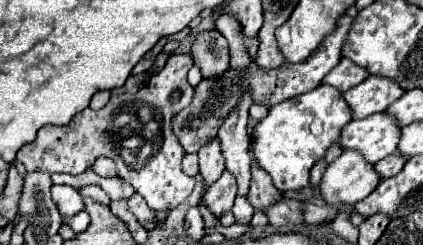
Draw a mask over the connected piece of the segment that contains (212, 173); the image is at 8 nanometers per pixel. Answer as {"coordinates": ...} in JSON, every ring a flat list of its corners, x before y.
{"coordinates":[[213,139,207,145,203,145,199,153,199,173,205,183,203,193,221,177,223,171,225,171,225,159,219,147,219,139]]}

